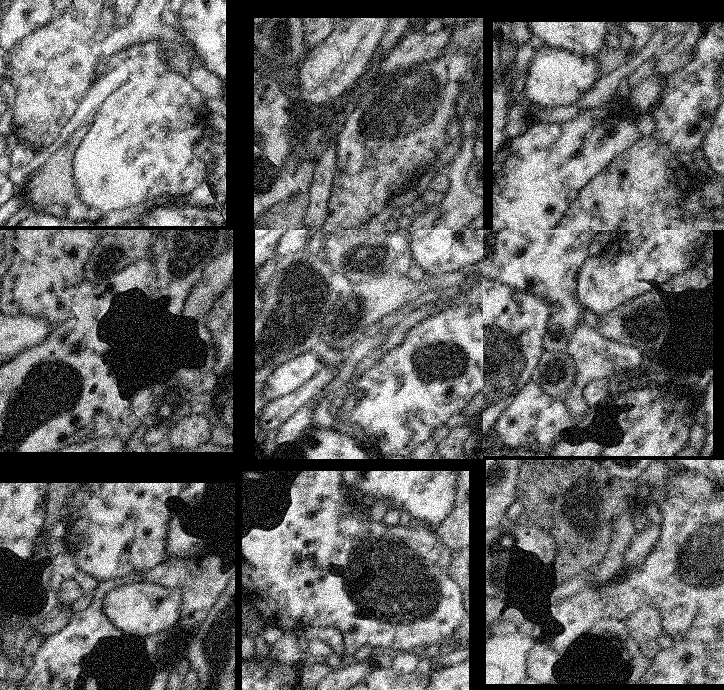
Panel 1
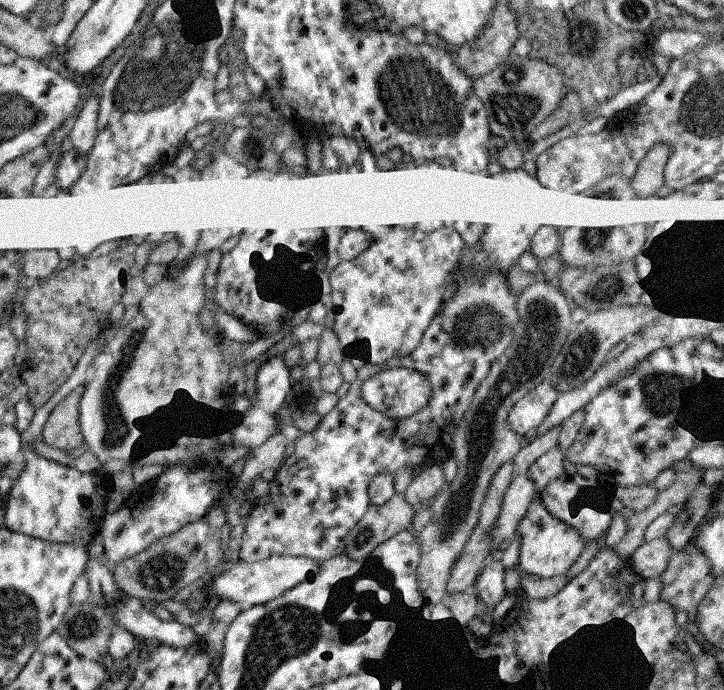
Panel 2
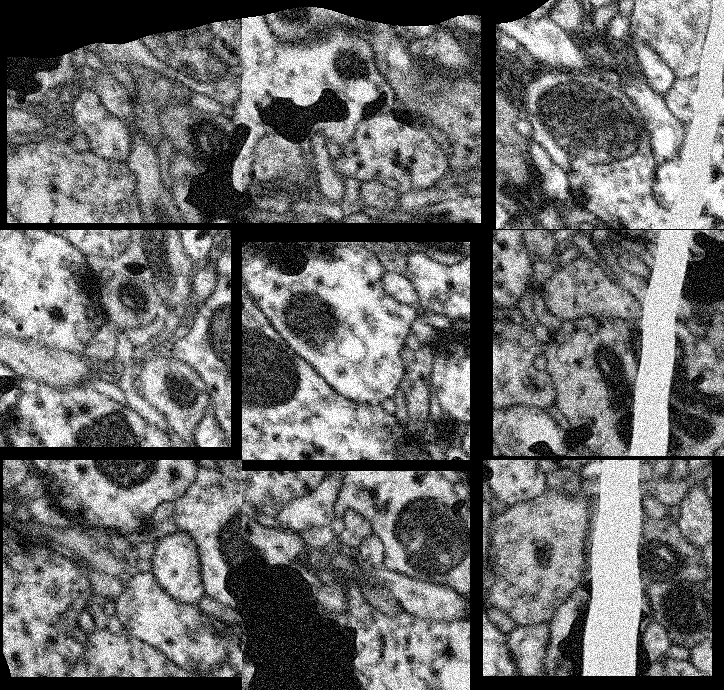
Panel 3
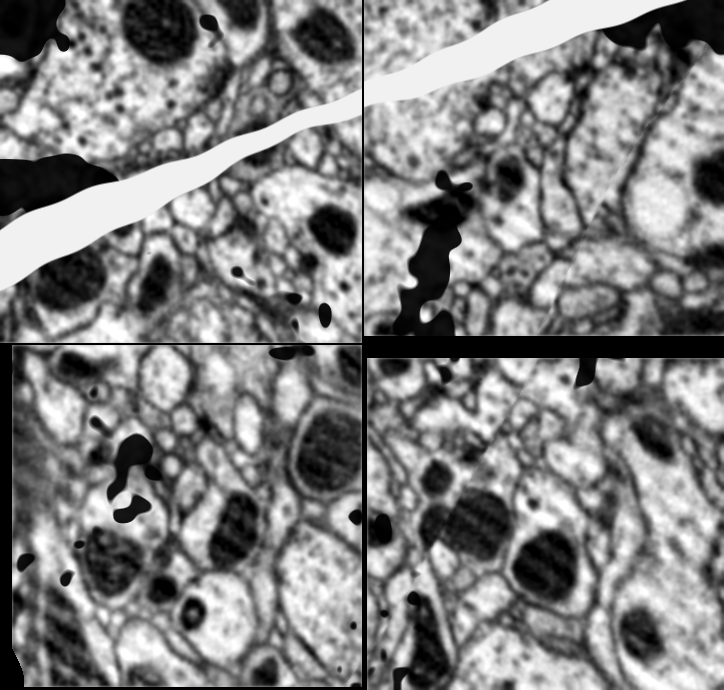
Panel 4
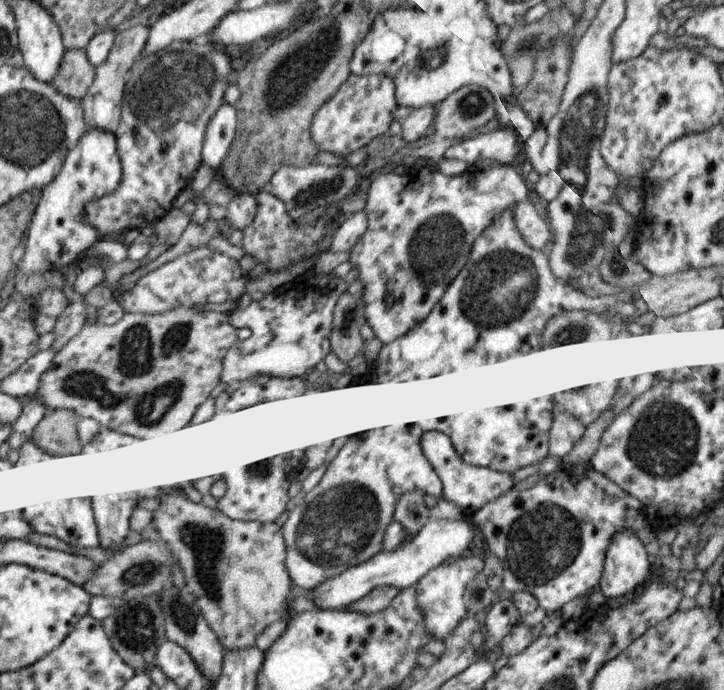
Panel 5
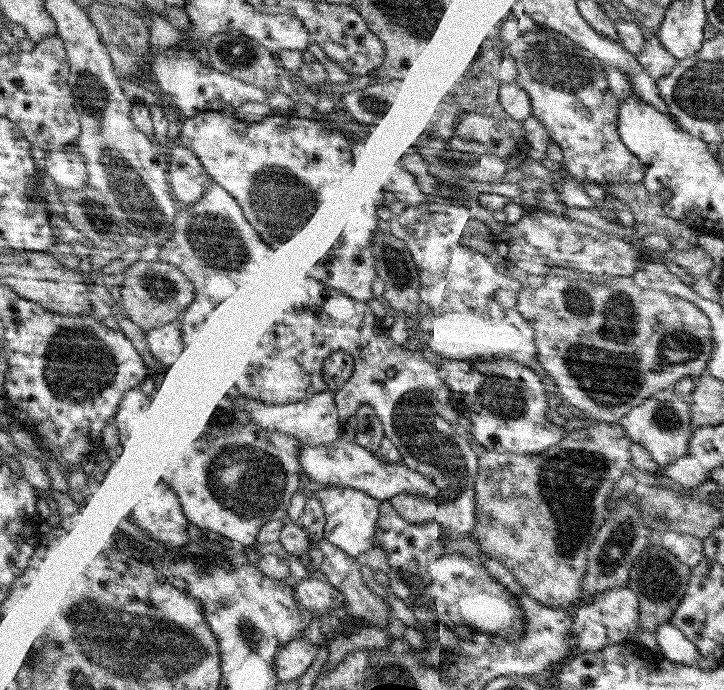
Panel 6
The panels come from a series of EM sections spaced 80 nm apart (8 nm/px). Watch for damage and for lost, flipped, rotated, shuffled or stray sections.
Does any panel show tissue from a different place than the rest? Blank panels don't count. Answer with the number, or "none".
4

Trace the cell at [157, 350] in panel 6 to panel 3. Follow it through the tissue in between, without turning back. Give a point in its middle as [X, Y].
[210, 437]

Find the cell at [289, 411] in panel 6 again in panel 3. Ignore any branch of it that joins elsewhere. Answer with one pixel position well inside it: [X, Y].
[315, 509]

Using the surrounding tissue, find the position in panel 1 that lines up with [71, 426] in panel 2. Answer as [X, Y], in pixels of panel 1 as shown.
[64, 181]

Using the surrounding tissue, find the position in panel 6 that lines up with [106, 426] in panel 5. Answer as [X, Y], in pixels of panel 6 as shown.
[658, 397]

